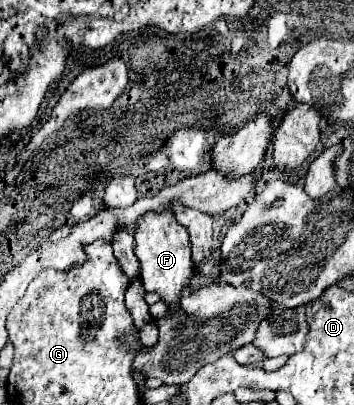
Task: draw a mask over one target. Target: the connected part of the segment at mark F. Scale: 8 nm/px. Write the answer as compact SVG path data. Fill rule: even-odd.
M170 207L164 211L148 211L138 217L134 227L134 251L140 261L140 277L144 289L160 293L160 299L176 309L176 297L180 297L180 293L186 289L192 273L192 259L188 231L176 221L176 215Z

